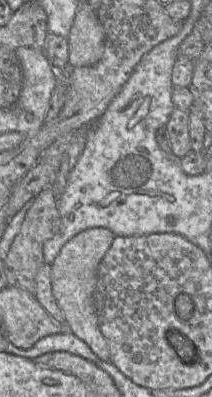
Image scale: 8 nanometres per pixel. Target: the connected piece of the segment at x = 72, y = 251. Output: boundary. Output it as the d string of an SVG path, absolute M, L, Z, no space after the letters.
M107 228L86 229L72 237L51 264L52 293L64 313L67 330L83 340L102 361L110 361L110 352L99 326L95 290L99 265L114 238L115 234Z

